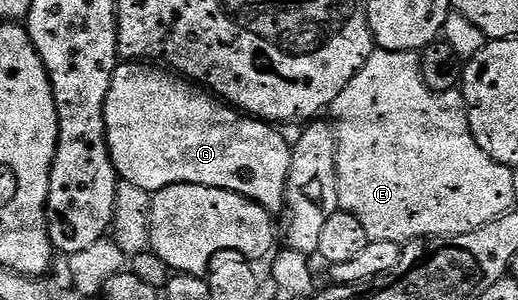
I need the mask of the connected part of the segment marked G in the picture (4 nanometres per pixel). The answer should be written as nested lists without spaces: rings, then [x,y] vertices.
[[[149,62],[118,63],[117,69],[113,71],[111,86],[107,90],[107,102],[105,103],[105,137],[109,143],[109,153],[113,159],[113,165],[117,171],[117,175],[124,183],[130,184],[131,186],[139,186],[144,192],[150,194],[163,190],[167,186],[175,186],[176,184],[198,184],[199,186],[211,186],[219,190],[231,190],[243,198],[254,200],[256,204],[263,206],[271,213],[284,213],[285,187],[287,186],[287,176],[291,170],[293,150],[290,141],[285,141],[277,132],[280,131],[274,125],[242,114],[238,109],[210,94],[204,87],[198,86],[182,78],[180,75],[166,70],[164,67],[154,66]]]

